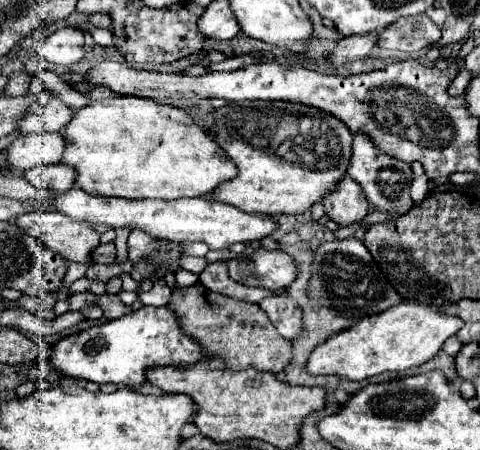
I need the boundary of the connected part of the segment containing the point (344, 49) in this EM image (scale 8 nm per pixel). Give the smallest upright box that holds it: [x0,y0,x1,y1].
[328,34,378,68]

